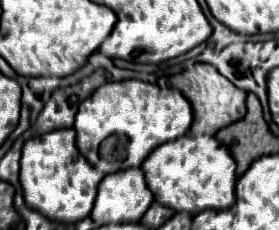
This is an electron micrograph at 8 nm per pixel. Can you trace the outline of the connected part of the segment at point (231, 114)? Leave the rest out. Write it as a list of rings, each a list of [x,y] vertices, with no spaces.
[[[196,63],[192,69],[186,69],[180,75],[172,77],[172,85],[184,93],[184,97],[192,103],[194,109],[194,123],[188,135],[214,135],[218,129],[242,119],[246,115],[246,91],[226,81],[216,67],[208,63]]]

